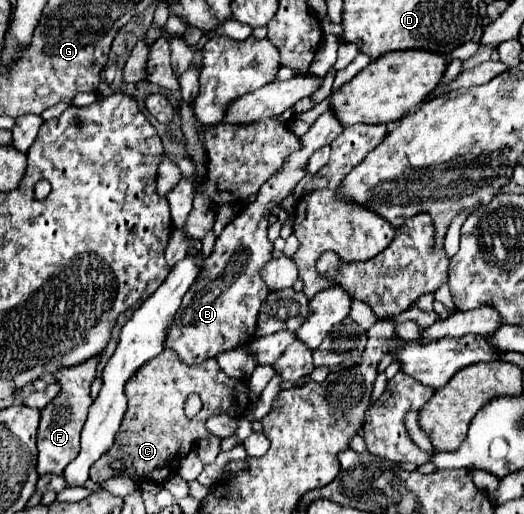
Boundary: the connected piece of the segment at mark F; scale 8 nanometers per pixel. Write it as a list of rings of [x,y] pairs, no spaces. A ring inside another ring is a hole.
[[[94,357],[94,361],[86,361],[86,365],[74,365],[74,369],[58,369],[54,373],[56,383],[60,385],[62,393],[42,409],[40,417],[40,427],[38,427],[38,473],[54,473],[62,475],[64,467],[76,459],[80,451],[80,431],[84,427],[84,421],[88,417],[88,409],[92,405],[90,397],[90,383],[96,377],[96,367],[98,367],[100,357]]]

